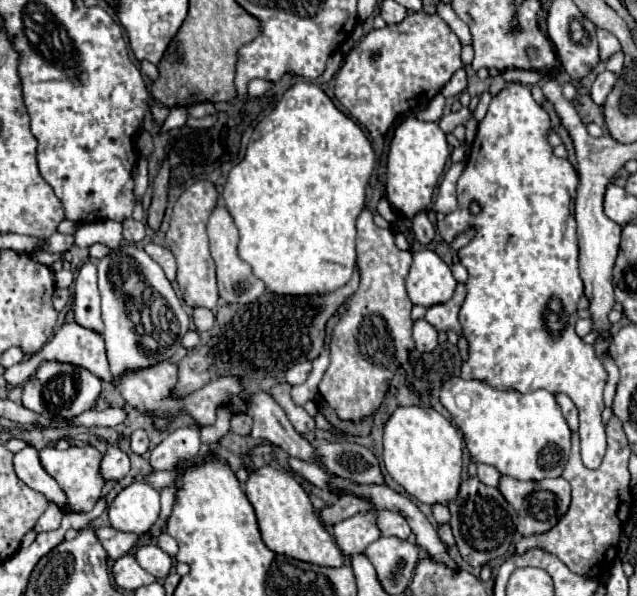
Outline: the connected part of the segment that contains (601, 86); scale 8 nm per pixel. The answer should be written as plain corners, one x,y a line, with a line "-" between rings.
610,70
600,72
600,74
596,76
594,84
592,84
592,100
602,106
604,100
606,100
606,96
608,96
608,92
610,92
612,86
614,86
614,82
616,82
616,74
614,74
614,72
610,72

